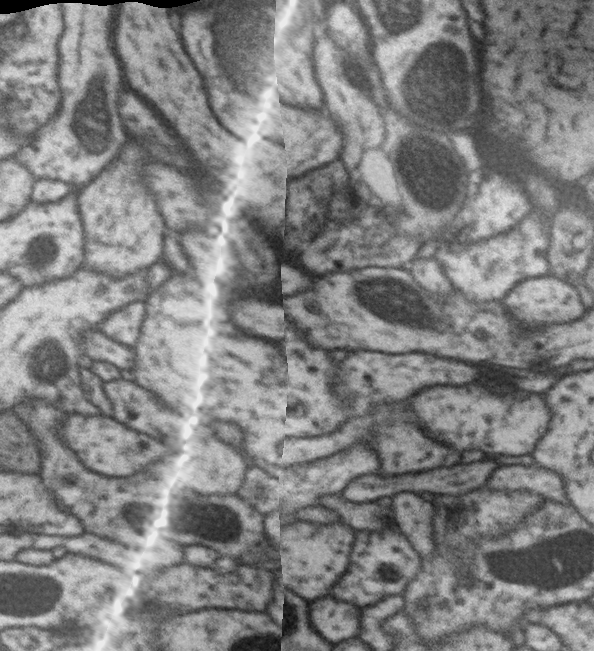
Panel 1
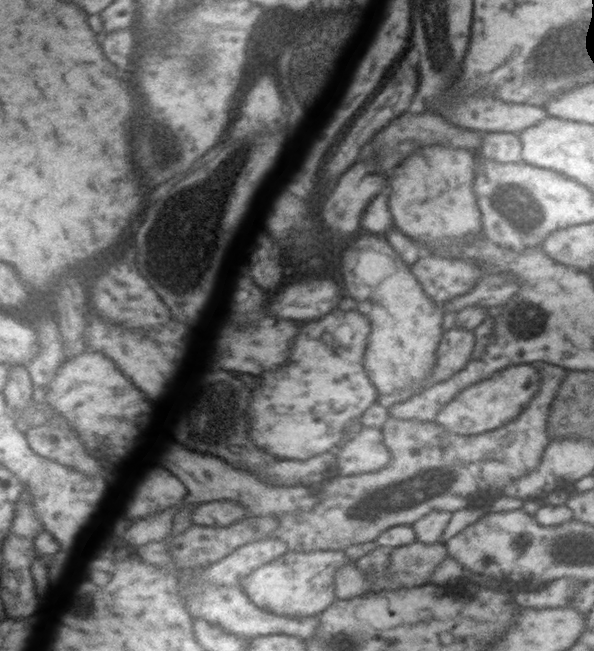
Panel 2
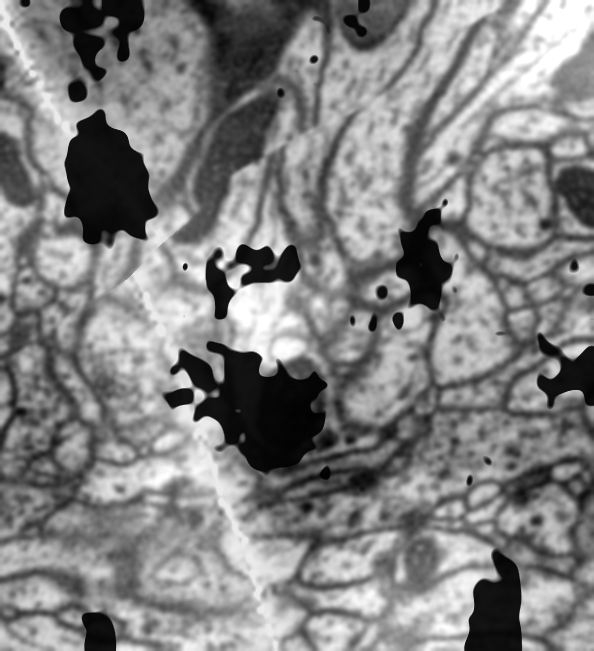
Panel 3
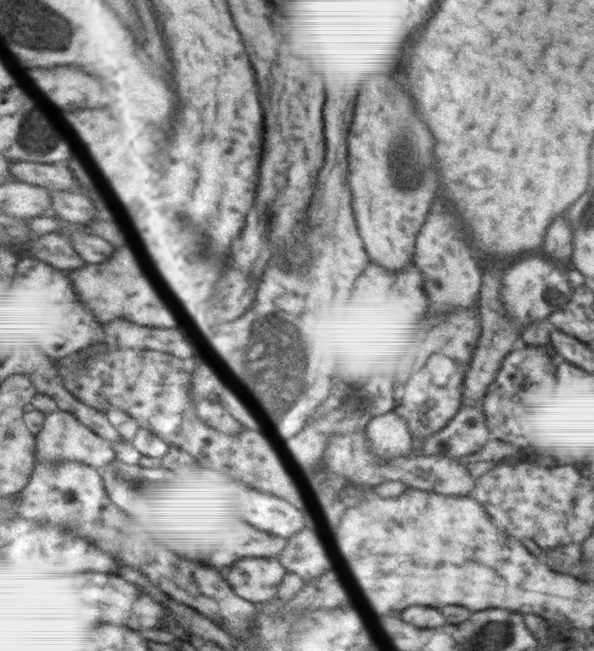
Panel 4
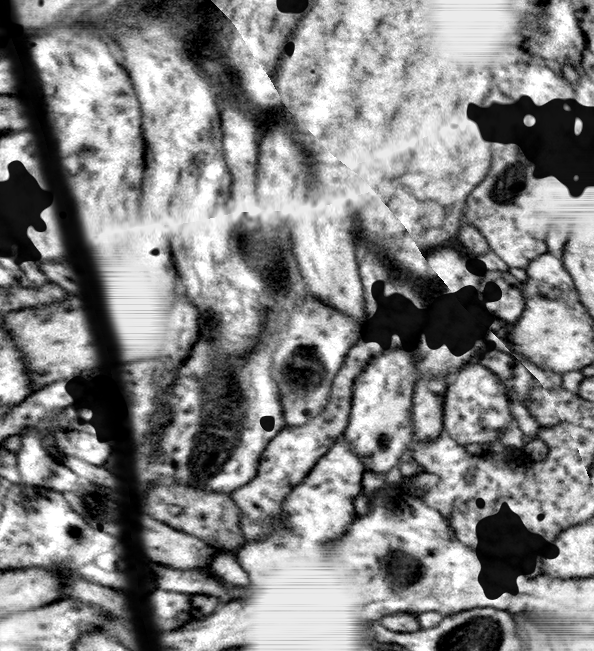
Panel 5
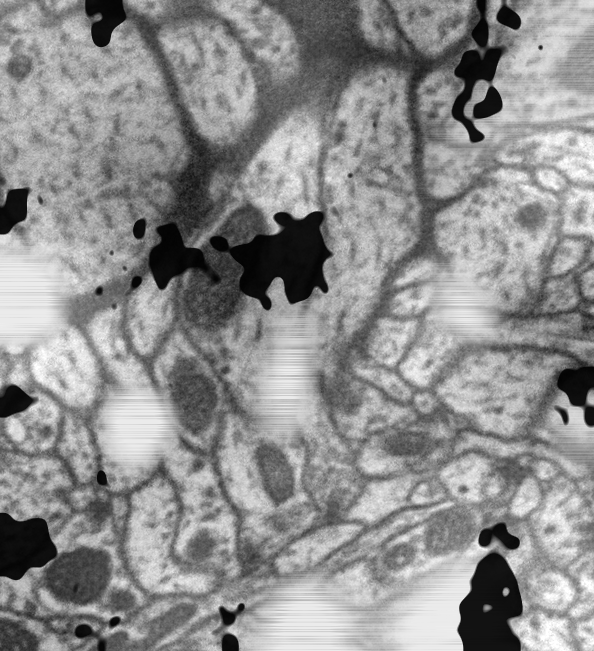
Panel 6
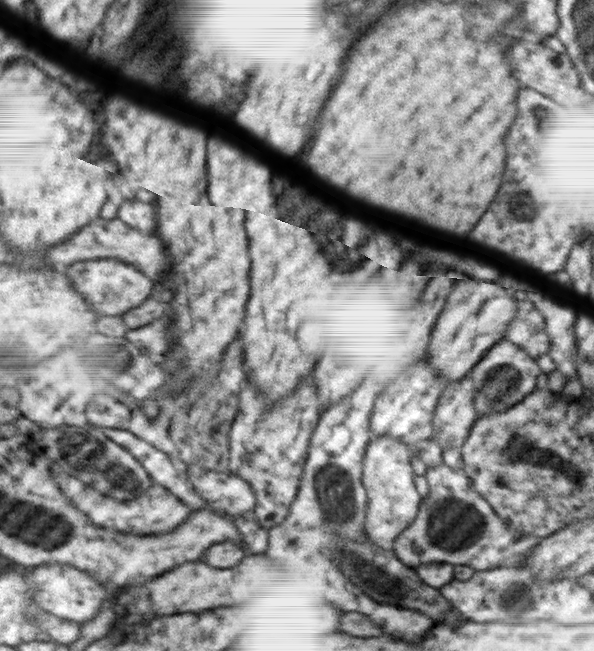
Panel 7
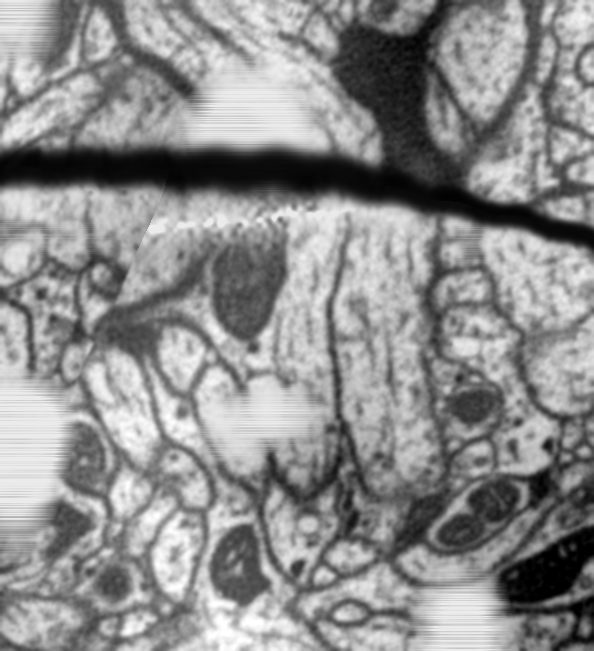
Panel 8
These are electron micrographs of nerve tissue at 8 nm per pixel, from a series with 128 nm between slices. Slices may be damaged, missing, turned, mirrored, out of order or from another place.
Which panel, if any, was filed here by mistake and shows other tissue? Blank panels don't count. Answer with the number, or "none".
none

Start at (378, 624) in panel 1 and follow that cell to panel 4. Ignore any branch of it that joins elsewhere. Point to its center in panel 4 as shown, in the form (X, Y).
(307, 554)

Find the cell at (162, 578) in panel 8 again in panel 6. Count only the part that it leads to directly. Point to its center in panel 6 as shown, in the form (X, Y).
(150, 526)

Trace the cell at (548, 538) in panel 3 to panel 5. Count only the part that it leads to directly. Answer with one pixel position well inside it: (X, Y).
(38, 469)

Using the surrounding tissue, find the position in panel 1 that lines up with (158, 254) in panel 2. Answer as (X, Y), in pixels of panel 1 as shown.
(450, 185)

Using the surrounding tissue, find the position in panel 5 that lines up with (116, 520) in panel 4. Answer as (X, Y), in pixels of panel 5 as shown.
(106, 547)

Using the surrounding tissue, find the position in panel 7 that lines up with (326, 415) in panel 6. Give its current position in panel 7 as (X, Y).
(220, 342)

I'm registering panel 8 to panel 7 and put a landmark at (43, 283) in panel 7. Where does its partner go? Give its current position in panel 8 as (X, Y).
(536, 329)

